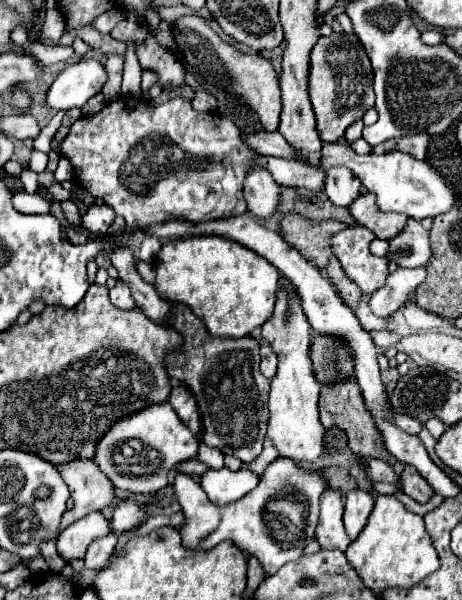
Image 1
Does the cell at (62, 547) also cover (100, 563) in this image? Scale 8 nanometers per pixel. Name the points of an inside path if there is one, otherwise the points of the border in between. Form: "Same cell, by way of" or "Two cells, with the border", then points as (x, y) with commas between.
Two cells, with the border (84, 559), (87, 548), (96, 539), (104, 538), (105, 536), (108, 536), (111, 533)

